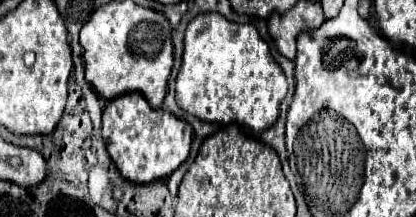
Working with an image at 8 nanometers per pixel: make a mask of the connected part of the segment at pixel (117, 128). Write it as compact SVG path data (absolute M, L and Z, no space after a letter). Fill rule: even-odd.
M127 93L107 103L103 111L103 139L109 157L127 181L151 183L169 177L189 157L193 129L169 111L151 109L139 93Z

